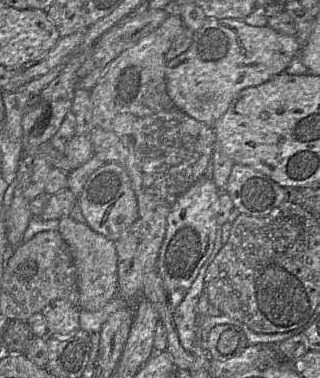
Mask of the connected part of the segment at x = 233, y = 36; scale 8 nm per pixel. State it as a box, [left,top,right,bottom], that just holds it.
[165,18,301,127]

